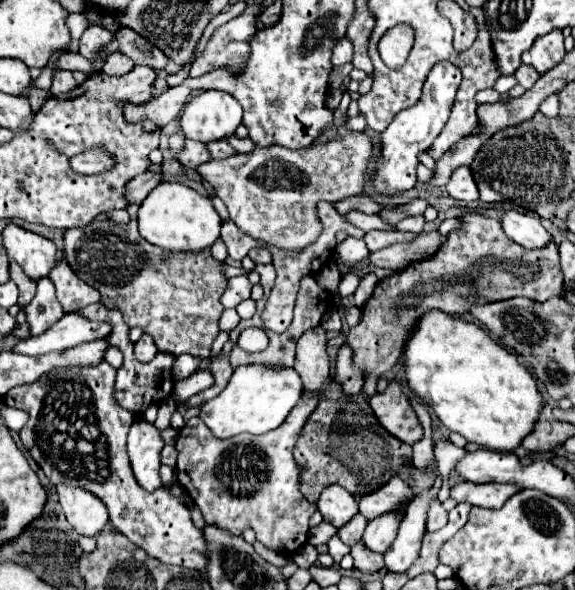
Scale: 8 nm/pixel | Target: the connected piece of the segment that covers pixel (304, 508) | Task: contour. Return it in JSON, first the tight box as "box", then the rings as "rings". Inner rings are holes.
{"box":[176,392,318,552],"rings":[[[302,392],[300,402],[292,408],[284,424],[264,436],[252,436],[252,434],[240,434],[230,440],[218,440],[212,436],[212,432],[204,426],[200,418],[190,418],[186,426],[180,430],[176,440],[178,450],[178,466],[176,466],[176,478],[178,482],[188,490],[194,504],[200,508],[206,524],[224,528],[226,532],[240,536],[246,528],[256,530],[258,542],[262,542],[266,548],[274,552],[296,552],[308,542],[308,518],[316,510],[314,504],[310,504],[302,492],[300,492],[300,466],[294,460],[294,446],[296,440],[310,418],[310,414],[318,406],[318,394]]]}

